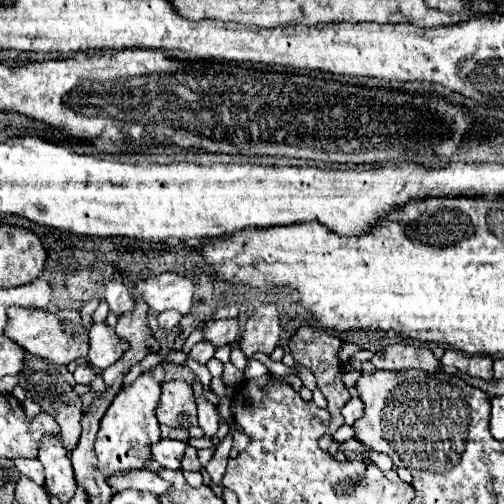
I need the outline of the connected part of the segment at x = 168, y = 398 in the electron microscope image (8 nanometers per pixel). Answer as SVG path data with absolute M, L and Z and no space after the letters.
M182 380L164 382L162 396L156 408L156 416L160 424L166 424L170 428L198 426L192 386Z

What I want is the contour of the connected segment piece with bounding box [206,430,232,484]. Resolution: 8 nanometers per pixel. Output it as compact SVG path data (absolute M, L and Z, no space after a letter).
M232 430L224 436L224 440L216 446L216 452L214 456L210 458L208 466L206 466L206 472L210 474L212 482L214 484L220 484L222 476L224 476L224 470L226 470L226 462L228 462L228 452L232 450Z

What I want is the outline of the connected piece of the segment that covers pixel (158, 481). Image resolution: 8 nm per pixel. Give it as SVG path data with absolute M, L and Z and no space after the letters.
M142 470L142 472L124 472L124 476L110 476L108 478L110 488L114 488L116 492L122 490L148 490L156 496L162 496L166 490L170 490L170 484L166 480L162 480L156 472L152 470Z

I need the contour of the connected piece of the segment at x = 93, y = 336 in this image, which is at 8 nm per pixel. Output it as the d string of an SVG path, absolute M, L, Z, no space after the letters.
M106 322L92 324L90 328L90 352L88 358L94 368L106 370L108 366L116 364L128 350L128 342L122 340L112 326Z

